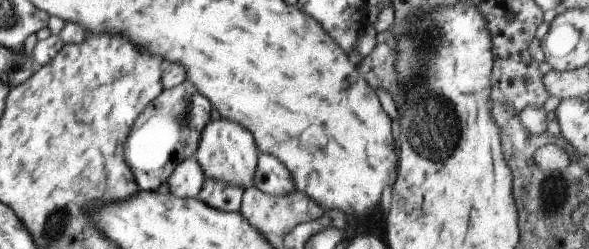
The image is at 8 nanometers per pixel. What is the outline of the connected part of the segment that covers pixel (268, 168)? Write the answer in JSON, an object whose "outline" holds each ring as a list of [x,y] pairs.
{"outline":[[[258,153],[252,185],[269,196],[285,196],[296,191],[289,171],[267,153]]]}

